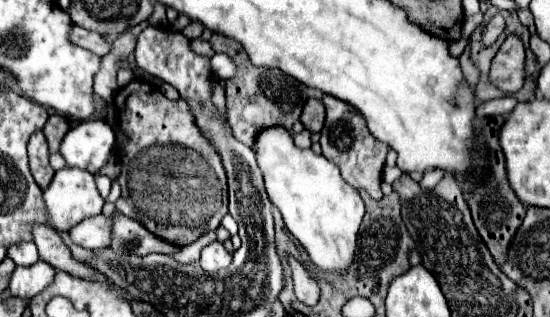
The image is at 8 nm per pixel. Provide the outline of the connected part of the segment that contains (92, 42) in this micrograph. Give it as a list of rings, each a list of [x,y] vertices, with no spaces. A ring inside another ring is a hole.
[[[74,26],[74,28],[72,28],[72,42],[84,46],[86,50],[90,50],[90,52],[94,52],[94,54],[98,54],[98,56],[106,56],[106,54],[110,54],[110,50],[112,50],[112,44],[106,42],[100,34],[88,32],[88,30],[80,28],[80,26]]]

